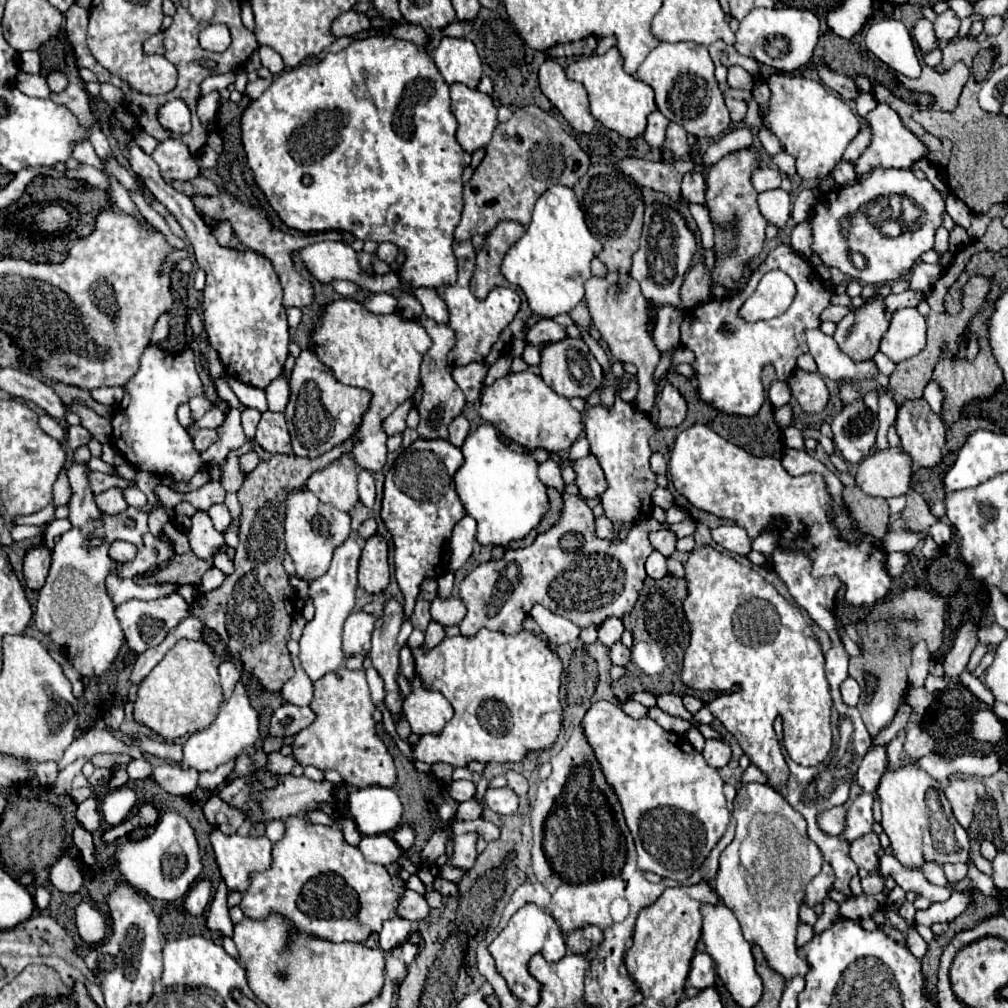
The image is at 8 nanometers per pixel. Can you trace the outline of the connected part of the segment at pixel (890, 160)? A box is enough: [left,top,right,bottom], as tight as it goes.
[856,104,930,174]

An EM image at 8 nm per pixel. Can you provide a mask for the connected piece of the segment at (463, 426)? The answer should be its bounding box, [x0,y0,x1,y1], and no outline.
[448,414,470,446]

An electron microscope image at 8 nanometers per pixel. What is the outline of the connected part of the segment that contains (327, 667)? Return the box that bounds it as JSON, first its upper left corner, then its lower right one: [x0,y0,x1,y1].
[300,534,362,682]

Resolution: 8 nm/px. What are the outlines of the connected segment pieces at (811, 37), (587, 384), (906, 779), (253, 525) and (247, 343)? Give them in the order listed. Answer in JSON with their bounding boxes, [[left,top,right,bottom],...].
[[734,8,818,72],[540,338,602,398],[876,756,970,868],[192,438,356,692],[130,142,288,388]]

